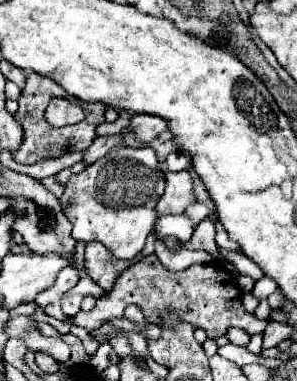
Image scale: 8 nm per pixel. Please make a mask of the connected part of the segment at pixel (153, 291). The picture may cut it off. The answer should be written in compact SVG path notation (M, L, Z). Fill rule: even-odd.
M145 256L143 260L131 264L127 270L119 274L113 290L97 298L97 304L91 312L79 310L69 320L75 326L81 326L87 332L91 332L93 328L99 328L111 318L123 318L125 308L131 304L137 304L143 310L145 318L153 322L157 322L167 310L175 310L179 312L181 320L193 324L195 328L203 328L209 338L217 338L225 334L229 326L243 328L249 334L263 332L267 326L267 320L259 320L257 316L249 314L241 304L241 296L243 294L239 286L235 284L235 278L219 264L199 264L183 272L169 272L167 268L163 268L157 256Z

